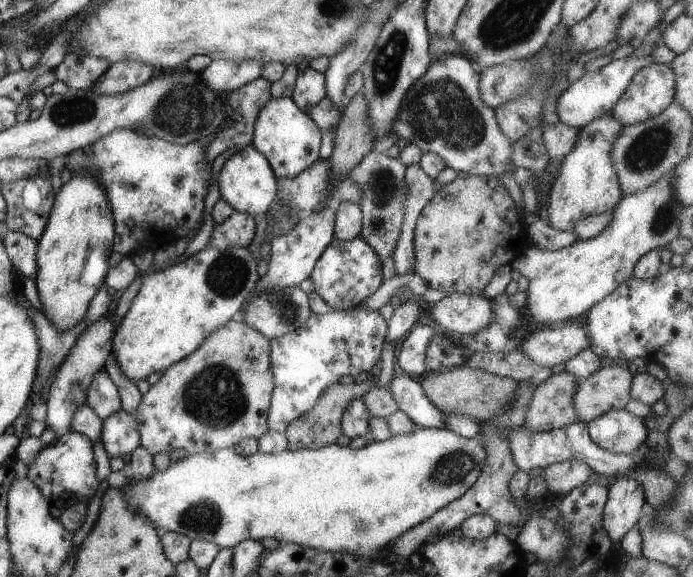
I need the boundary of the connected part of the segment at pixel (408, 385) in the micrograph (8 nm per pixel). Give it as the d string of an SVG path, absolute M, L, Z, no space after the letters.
M394 372L388 387L396 404L418 428L446 429L446 418L442 411L428 400L422 386L404 372Z

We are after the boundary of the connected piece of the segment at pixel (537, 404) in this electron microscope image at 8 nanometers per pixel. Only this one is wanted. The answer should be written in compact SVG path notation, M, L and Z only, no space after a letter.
M566 371L550 375L546 382L542 382L533 390L525 412L523 427L528 432L548 432L578 421L578 412L572 402L576 394L576 386L578 386L578 379Z

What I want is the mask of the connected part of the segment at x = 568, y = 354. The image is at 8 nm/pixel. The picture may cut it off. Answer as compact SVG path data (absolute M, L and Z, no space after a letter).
M568 322L531 332L522 344L524 354L538 366L553 367L590 348L590 340L581 323Z

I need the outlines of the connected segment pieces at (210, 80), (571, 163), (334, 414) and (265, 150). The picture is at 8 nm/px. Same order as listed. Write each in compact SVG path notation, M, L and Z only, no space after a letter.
M213 60L203 71L198 73L200 80L214 92L230 93L232 90L246 86L249 82L262 77L262 60Z
M610 112L580 129L578 142L574 150L570 150L566 156L563 156L560 172L556 174L556 180L550 190L546 220L550 227L572 232L576 219L586 218L590 214L613 211L620 202L622 190L620 190L620 182L610 160L610 152L622 128L622 123L618 122Z
M377 371L371 373L368 380L362 384L342 385L340 383L330 384L316 400L316 404L308 411L295 418L290 422L285 430L286 438L288 439L287 449L294 452L295 450L302 449L321 449L325 446L336 444L336 440L342 434L342 418L344 410L348 406L349 402L352 402L354 398L360 398L376 386L378 379Z
M272 97L258 113L252 143L264 154L279 178L296 178L320 156L321 130L309 114L302 112L292 97Z

